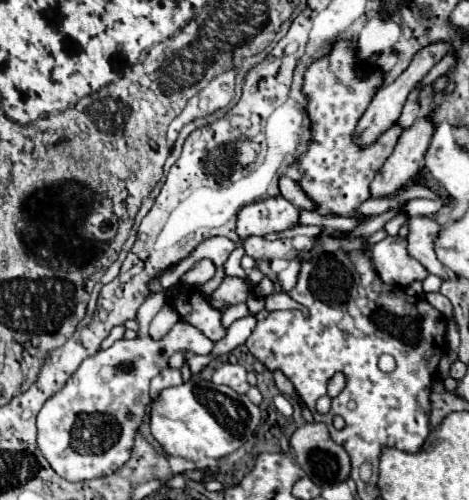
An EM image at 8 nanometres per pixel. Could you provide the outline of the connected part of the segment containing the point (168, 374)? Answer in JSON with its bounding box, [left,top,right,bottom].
[151,365,183,397]

